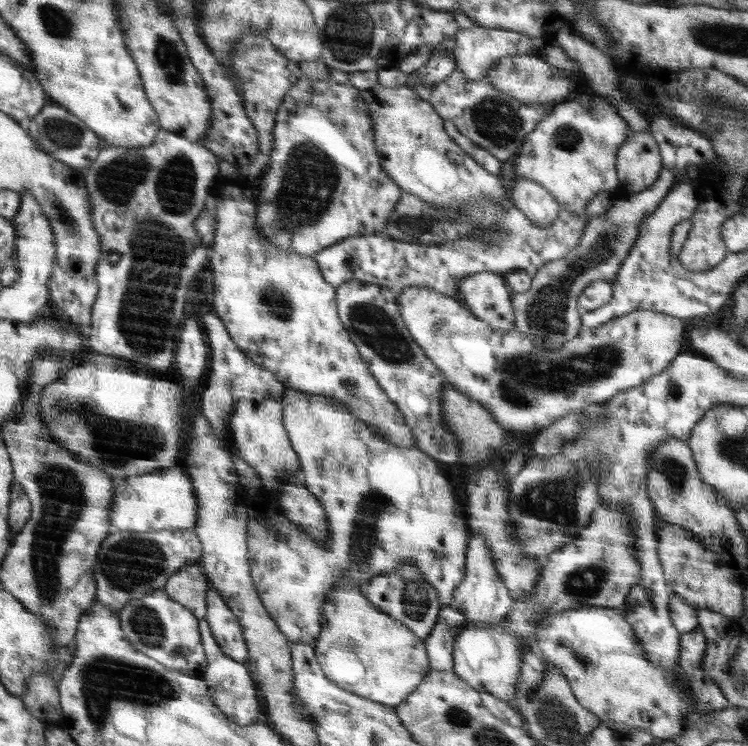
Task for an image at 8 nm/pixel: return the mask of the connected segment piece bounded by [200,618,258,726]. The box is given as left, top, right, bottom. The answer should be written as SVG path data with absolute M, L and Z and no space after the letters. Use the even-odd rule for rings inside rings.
M205 618L200 620L200 631L201 638L204 640L205 655L208 656L208 670L204 681L208 684L212 701L225 711L233 722L241 726L249 726L252 722L256 722L254 718L258 716L258 702L256 702L256 690L254 690L256 682L252 682L253 676L250 676L248 666L235 662L225 654Z

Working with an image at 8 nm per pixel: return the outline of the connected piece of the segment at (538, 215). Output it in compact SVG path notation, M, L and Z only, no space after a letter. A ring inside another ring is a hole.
M516 179L509 198L509 204L528 216L534 226L550 226L557 221L562 210L550 191L531 180Z

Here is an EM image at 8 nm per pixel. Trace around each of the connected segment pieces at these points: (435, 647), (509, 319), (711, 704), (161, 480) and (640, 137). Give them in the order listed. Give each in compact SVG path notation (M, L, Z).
M450 604L440 608L438 622L425 638L425 646L428 648L429 662L433 670L453 670L454 640L466 622L464 615Z
M482 272L466 276L458 282L456 294L464 296L468 310L490 327L506 332L516 328L512 291L503 275Z
M699 625L697 630L681 637L680 665L681 678L693 688L696 702L694 713L712 713L730 706L723 692L704 672L704 659L708 652L708 640Z
M183 467L151 471L150 474L130 476L116 482L109 519L114 530L186 530L197 525L200 503L192 476Z
M630 131L629 140L626 140L617 153L617 178L620 180L620 187L629 194L649 189L660 177L663 168L664 159L653 134Z

